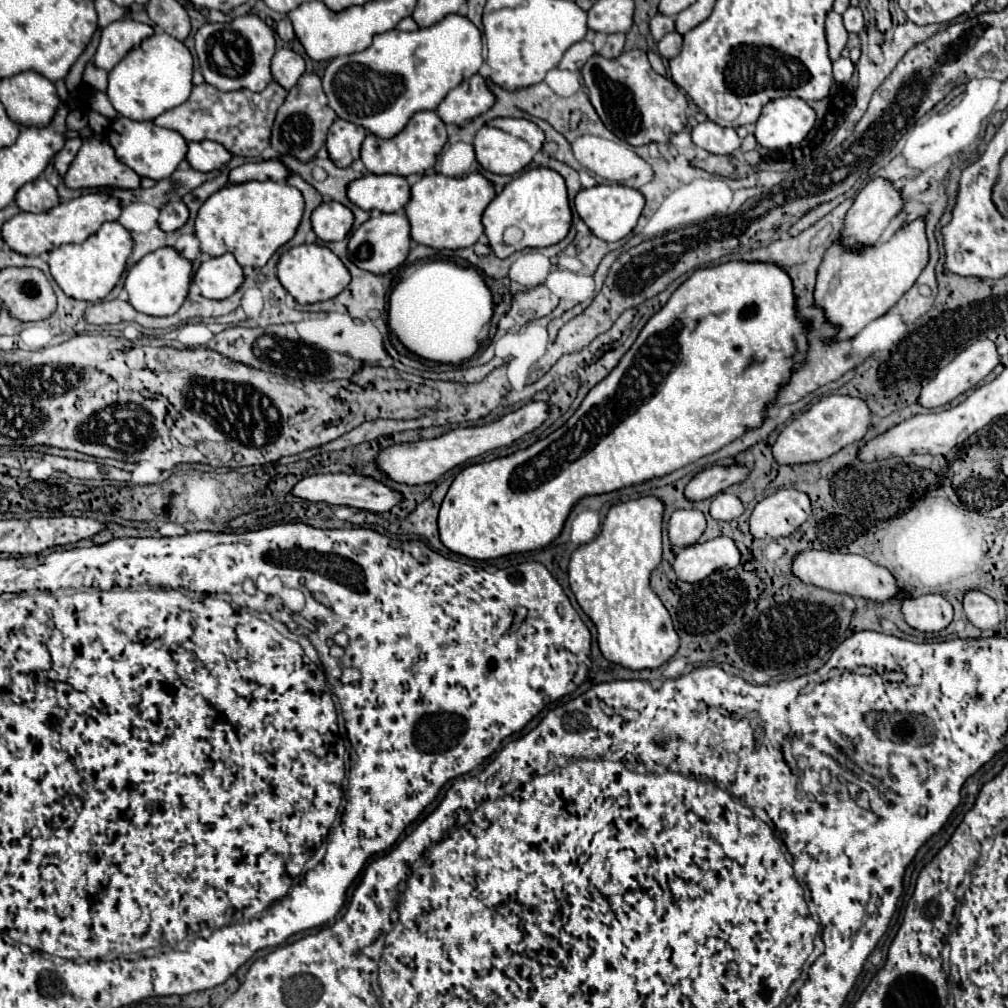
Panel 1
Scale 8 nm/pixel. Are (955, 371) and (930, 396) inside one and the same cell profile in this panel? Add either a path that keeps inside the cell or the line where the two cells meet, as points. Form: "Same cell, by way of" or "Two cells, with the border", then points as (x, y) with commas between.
Same cell, by way of (941, 382)

